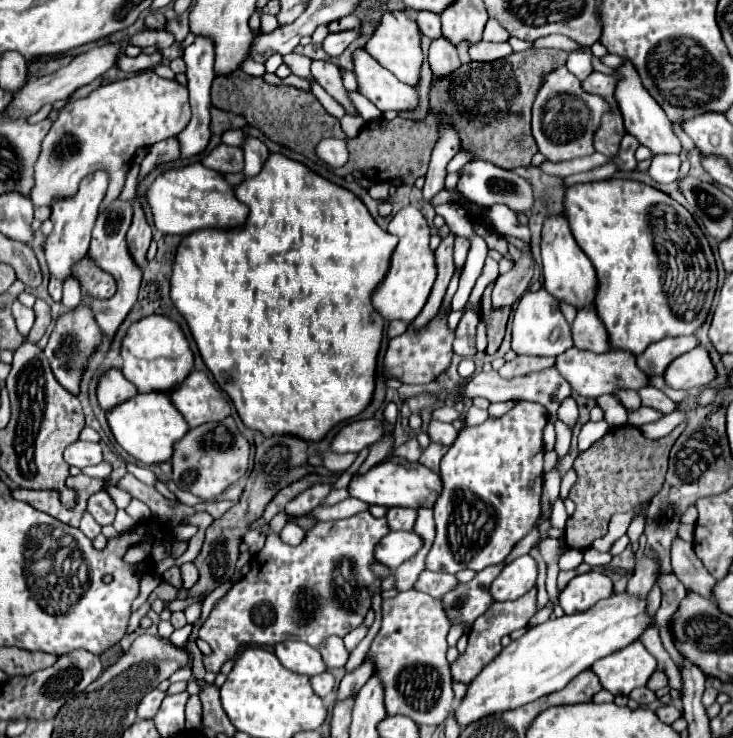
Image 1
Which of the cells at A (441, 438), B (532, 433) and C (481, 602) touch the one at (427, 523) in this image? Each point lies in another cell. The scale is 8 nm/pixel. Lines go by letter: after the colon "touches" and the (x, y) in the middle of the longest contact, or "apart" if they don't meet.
A: apart
B: touches (435, 528)
C: apart

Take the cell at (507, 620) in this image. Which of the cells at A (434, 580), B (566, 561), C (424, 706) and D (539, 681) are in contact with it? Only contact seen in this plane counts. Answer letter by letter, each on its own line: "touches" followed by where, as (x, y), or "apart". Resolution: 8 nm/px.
A: apart
B: apart
C: touches (450, 672)
D: touches (486, 665)

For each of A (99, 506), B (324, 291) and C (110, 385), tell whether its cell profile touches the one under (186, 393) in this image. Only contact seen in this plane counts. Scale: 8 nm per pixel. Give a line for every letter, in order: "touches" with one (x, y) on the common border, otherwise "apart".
A: apart
B: touches (218, 388)
C: apart

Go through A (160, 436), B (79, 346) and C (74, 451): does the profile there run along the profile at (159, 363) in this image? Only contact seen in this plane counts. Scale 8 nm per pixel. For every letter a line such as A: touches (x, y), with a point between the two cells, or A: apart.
A: touches (152, 391)
B: apart
C: apart

